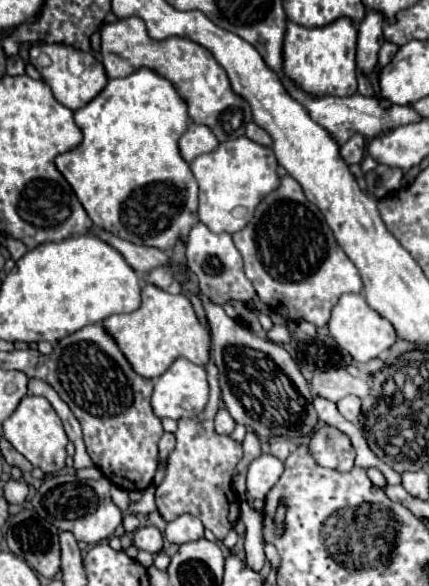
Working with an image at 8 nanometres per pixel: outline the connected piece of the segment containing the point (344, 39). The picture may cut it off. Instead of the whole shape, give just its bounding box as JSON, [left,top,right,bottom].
[282,17,356,97]

